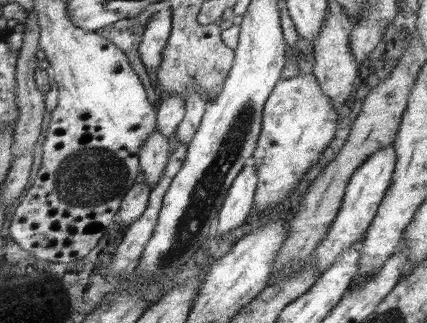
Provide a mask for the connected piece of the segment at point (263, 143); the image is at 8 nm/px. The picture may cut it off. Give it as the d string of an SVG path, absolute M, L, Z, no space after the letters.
M297 47L302 74L281 78L276 83L263 107L261 132L250 160L258 174L253 209L264 211L284 203L304 176L312 170L335 138L339 113L320 89L312 73L313 63L308 62Z

